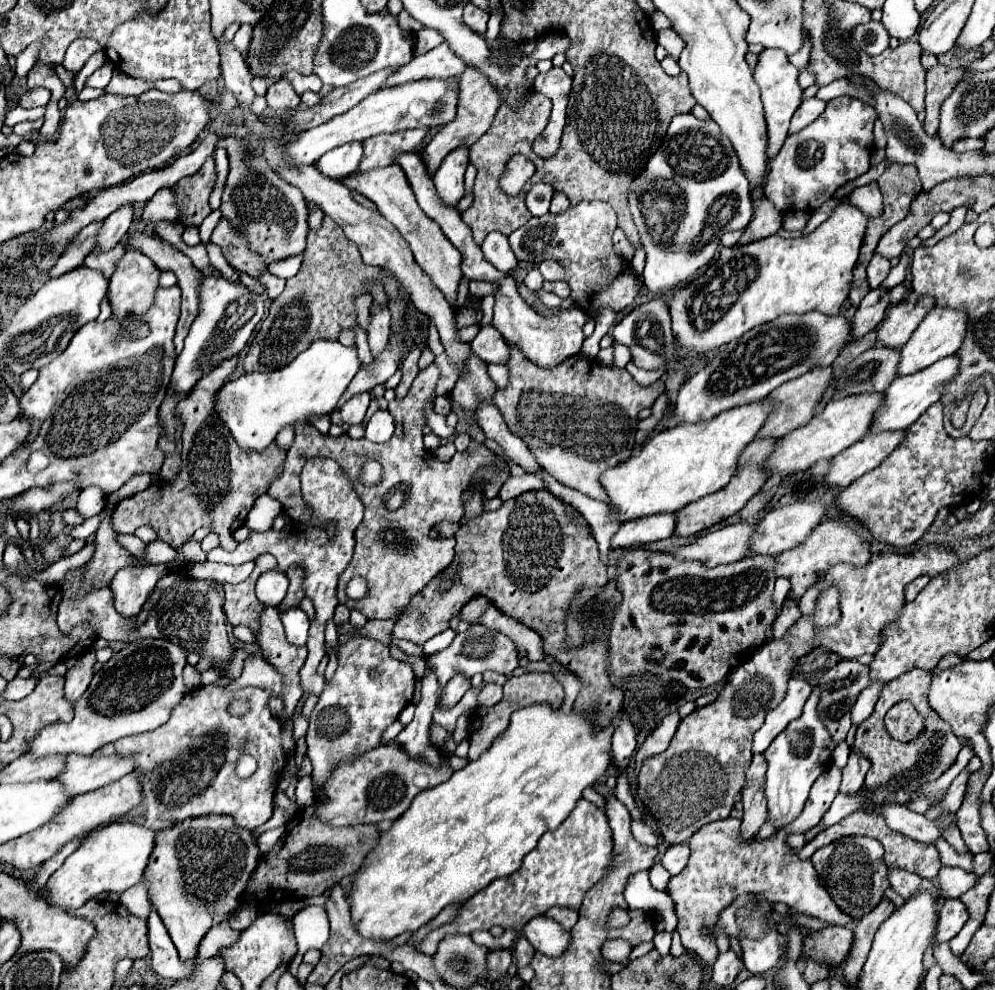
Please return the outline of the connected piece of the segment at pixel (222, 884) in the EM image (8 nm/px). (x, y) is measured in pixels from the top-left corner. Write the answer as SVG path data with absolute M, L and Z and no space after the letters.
M197 816L157 832L143 882L181 960L193 960L207 930L231 916L259 856L257 836L251 830L237 828L231 816Z

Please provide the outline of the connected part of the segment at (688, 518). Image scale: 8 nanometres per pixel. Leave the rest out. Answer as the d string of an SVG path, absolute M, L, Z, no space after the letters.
M765 438L765 440L753 440L745 450L743 456L739 456L739 472L735 472L735 476L731 478L731 484L727 484L727 488L721 488L719 492L715 492L715 496L705 496L703 500L697 500L693 504L687 504L687 508L683 508L681 512L677 512L677 524L675 524L675 536L693 536L699 534L703 530L707 530L709 526L737 514L747 502L749 498L753 498L761 486L765 484L767 476L761 468L763 460L767 458L769 452L773 452L775 448L775 440L773 438Z

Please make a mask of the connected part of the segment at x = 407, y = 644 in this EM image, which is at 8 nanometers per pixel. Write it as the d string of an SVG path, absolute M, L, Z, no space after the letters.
M391 634L390 646L402 650L409 657L414 656L414 655L419 655L419 656L424 657L421 646L415 645L410 641L405 641L405 640L397 641L393 638L393 634Z

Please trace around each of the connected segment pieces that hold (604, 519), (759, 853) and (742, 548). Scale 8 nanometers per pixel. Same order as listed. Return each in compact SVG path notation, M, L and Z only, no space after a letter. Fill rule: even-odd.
M541 468L535 470L535 474L543 480L545 488L549 492L553 492L555 496L561 496L561 500L565 504L571 504L579 514L583 514L593 530L593 536L597 540L599 554L601 554L601 560L604 564L608 562L609 554L609 542L613 538L613 534L617 532L617 528L621 526L621 522L615 522L611 520L609 516L609 508L605 502L597 502L593 498L587 498L583 496L581 492L575 492L573 488L567 488L563 484L559 484L553 476L549 476L547 472L543 472Z
M829 768L823 772L813 788L811 796L803 808L803 814L791 822L783 832L779 830L773 838L767 840L747 840L739 842L739 826L741 822L737 818L725 818L719 822L711 822L703 826L695 836L689 838L691 846L691 856L687 866L671 878L669 882L669 896L675 902L675 912L679 918L677 932L681 934L681 942L687 950L695 952L707 966L713 966L717 960L717 946L715 938L711 936L711 928L715 926L719 914L741 894L761 894L769 902L781 902L793 908L795 912L819 918L827 922L829 926L849 926L855 920L847 916L845 912L839 912L837 904L831 900L829 892L823 888L813 864L807 860L799 860L793 848L785 844L785 836L793 832L807 832L813 826L819 824L823 812L831 806L833 798L839 792L841 784L841 770L839 768ZM709 926L709 928L703 928Z
M733 524L723 526L721 530L699 536L695 542L681 546L671 552L677 560L697 560L707 568L715 568L721 564L731 564L741 560L747 554L747 542L753 534L755 526L749 524Z

